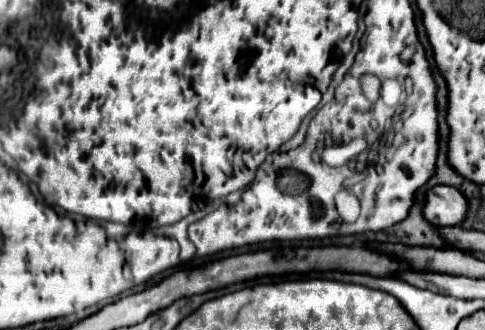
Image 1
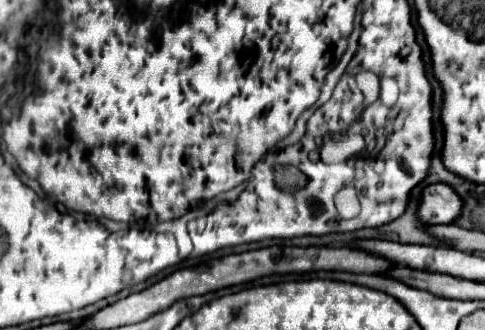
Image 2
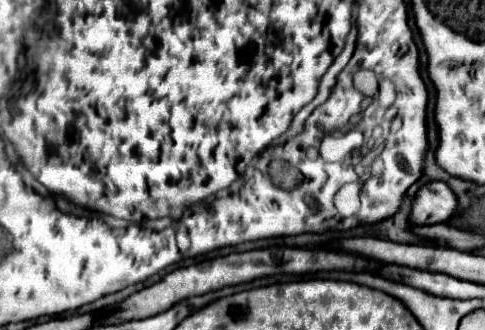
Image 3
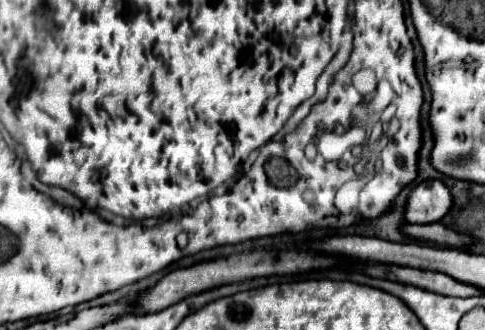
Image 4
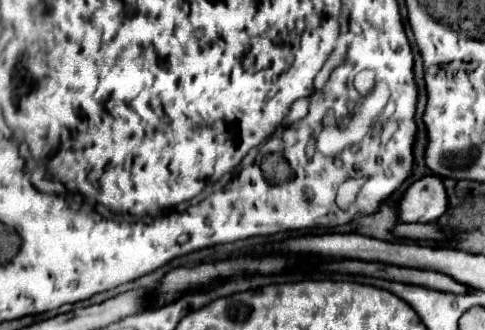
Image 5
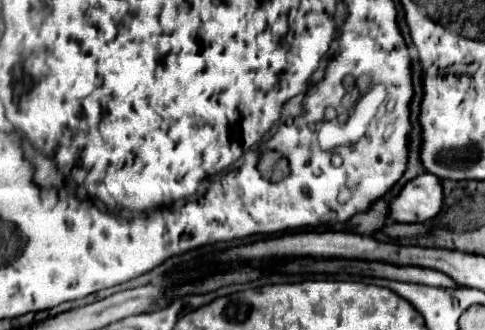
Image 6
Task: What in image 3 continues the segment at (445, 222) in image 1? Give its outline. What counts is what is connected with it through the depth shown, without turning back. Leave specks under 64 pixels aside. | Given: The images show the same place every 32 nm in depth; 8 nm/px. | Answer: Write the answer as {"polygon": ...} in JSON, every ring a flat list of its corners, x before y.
{"polygon":[[428,182,420,186,412,200,410,220,414,224,438,224,448,220,456,210,456,196,444,182]]}

